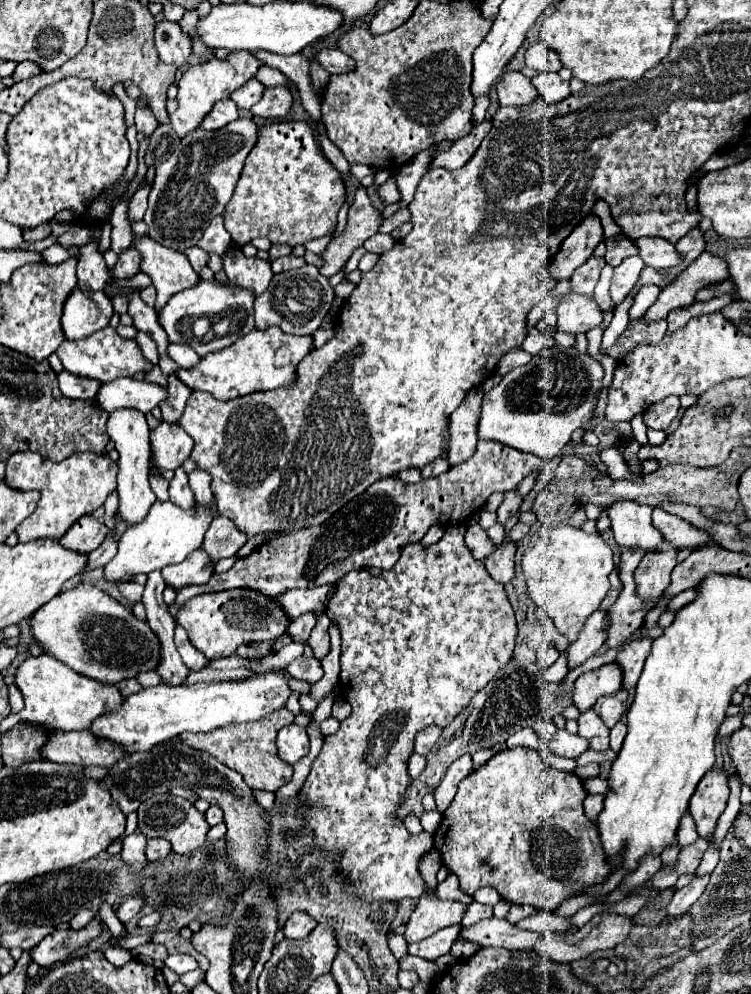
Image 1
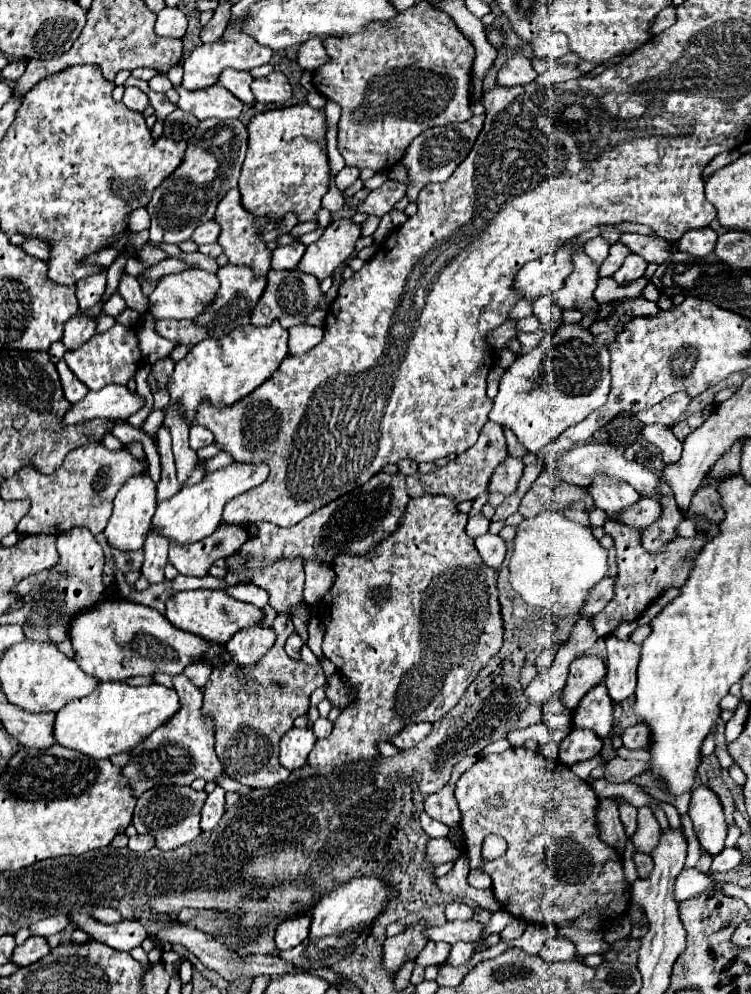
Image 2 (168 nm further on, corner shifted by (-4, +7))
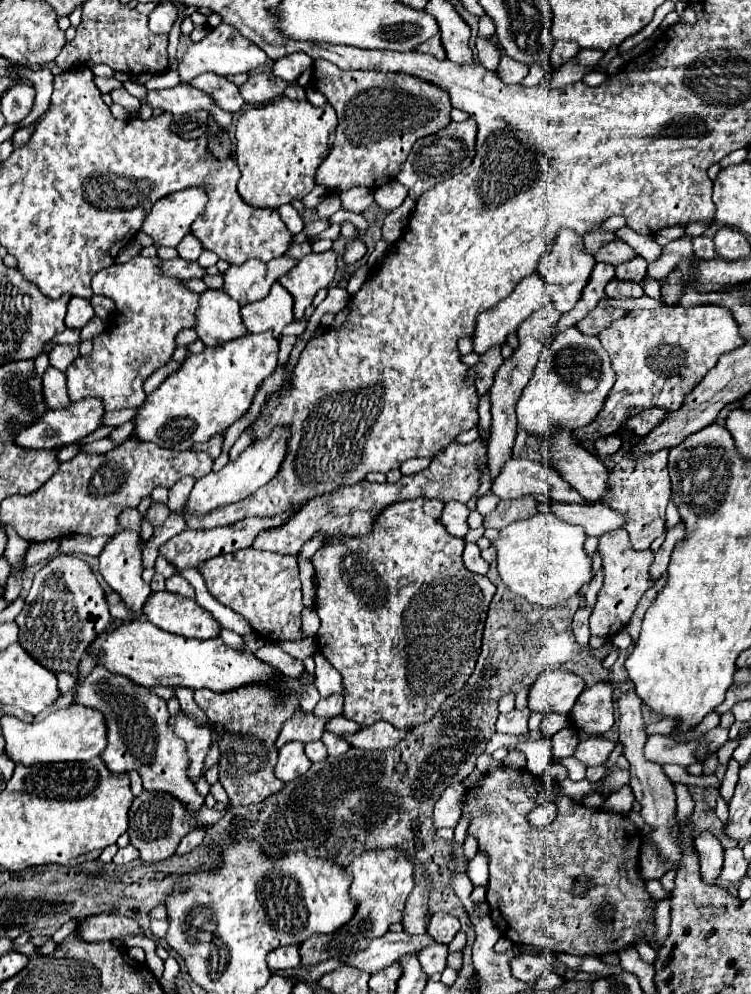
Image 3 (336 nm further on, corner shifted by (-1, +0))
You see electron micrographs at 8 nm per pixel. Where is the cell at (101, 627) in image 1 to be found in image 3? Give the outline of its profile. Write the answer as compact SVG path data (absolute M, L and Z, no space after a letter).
M141 619L105 629L103 635L97 635L97 639L89 645L87 653L95 657L99 665L105 665L109 673L123 675L147 689L155 685L167 685L167 687L181 685L191 689L205 687L221 693L249 683L271 681L275 675L275 669L271 665L259 661L251 653L241 653L227 647L221 641L221 637L209 641L187 639L161 631L157 625Z

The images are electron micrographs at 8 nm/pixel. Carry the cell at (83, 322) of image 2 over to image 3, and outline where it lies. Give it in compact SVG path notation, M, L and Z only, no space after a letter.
M55 345L49 353L51 367L65 371L79 357L79 345Z

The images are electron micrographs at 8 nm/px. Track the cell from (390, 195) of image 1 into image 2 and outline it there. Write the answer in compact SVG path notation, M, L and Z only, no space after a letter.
M386 180L380 188L376 188L368 194L368 198L357 207L356 211L384 216L384 214L392 212L394 204L400 202L404 196L406 196L406 184L396 182L396 180Z

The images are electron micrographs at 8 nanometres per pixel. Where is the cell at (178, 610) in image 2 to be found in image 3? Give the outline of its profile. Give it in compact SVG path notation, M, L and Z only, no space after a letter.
M169 591L149 595L143 609L151 623L175 635L213 639L221 631L221 623L213 619L207 609L201 609L195 599L185 599L183 595L173 595Z

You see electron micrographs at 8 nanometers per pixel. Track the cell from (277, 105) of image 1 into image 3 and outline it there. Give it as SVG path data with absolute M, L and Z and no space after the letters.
M251 73L249 81L241 85L241 95L251 105L263 105L273 101L285 91L287 83L283 79L277 79L273 73Z

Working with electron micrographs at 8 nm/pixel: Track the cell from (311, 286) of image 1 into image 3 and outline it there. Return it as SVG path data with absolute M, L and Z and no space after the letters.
M273 283L265 299L241 307L241 319L249 333L273 331L273 335L279 337L283 327L293 321L293 297L285 287Z

